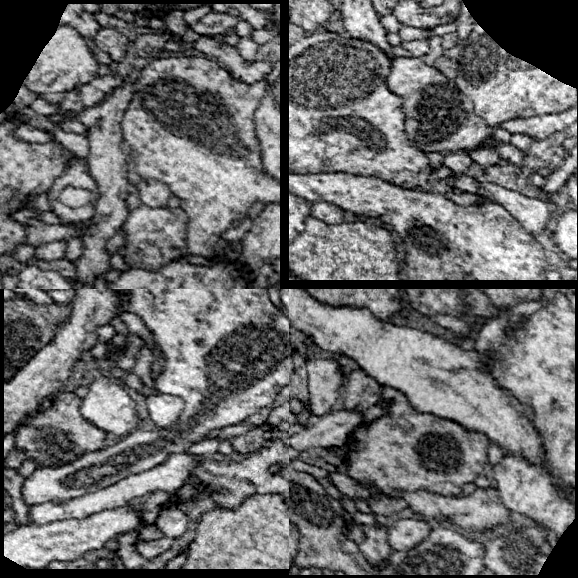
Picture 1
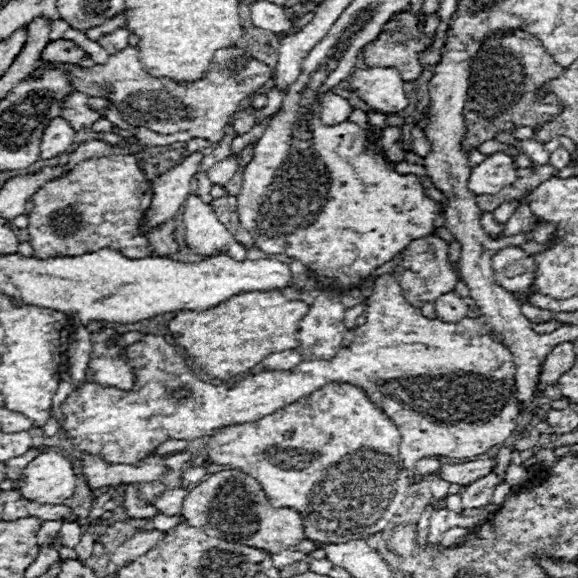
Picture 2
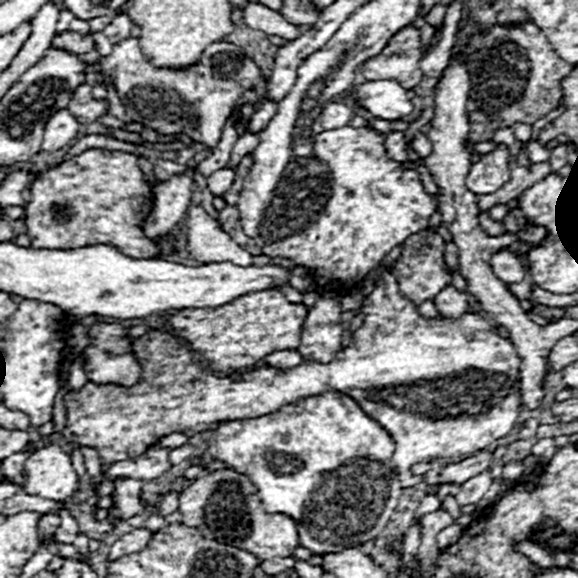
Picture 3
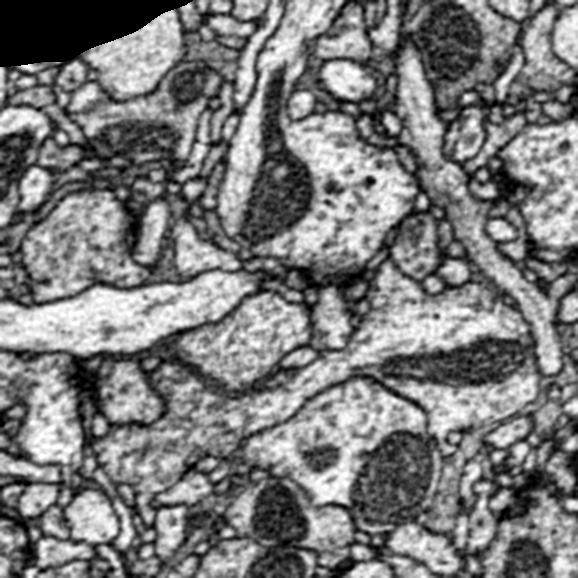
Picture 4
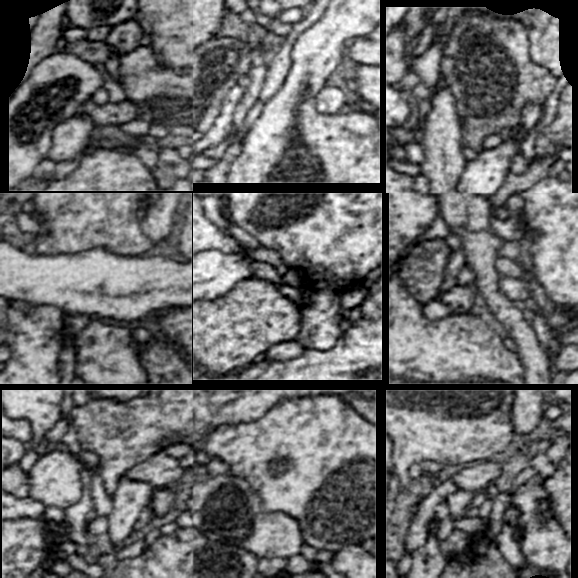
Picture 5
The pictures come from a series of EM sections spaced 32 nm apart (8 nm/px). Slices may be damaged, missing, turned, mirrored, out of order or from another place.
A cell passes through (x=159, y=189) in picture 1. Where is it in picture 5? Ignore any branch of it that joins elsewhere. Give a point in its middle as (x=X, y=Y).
(x=461, y=298)

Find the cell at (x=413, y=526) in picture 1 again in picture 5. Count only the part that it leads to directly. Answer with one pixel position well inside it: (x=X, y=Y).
(x=70, y=139)

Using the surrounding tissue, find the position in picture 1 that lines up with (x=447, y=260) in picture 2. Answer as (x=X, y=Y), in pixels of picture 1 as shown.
(x=130, y=235)

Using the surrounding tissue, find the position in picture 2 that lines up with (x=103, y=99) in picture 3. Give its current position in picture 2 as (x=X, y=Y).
(x=100, y=107)

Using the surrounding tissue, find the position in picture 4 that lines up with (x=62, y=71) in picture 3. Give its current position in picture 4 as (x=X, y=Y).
(x=21, y=128)

